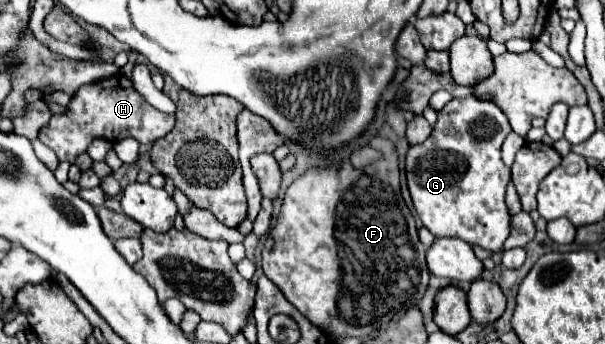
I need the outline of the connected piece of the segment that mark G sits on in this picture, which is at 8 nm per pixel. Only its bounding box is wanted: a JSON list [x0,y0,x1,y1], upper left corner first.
[406,98,512,252]

